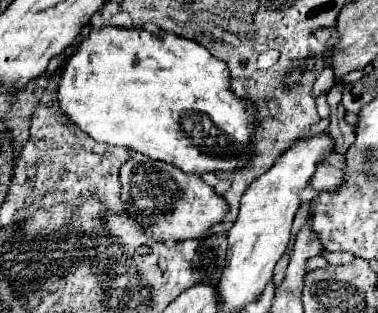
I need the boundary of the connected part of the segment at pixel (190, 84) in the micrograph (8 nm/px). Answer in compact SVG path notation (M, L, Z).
M85 26L85 34L81 34L77 48L69 56L63 56L59 108L97 142L125 146L151 160L163 160L183 172L195 174L243 168L247 164L249 140L253 134L251 124L255 122L255 118L247 116L247 100L229 90L229 70L223 60L217 60L199 42L173 32L151 32L145 28Z

